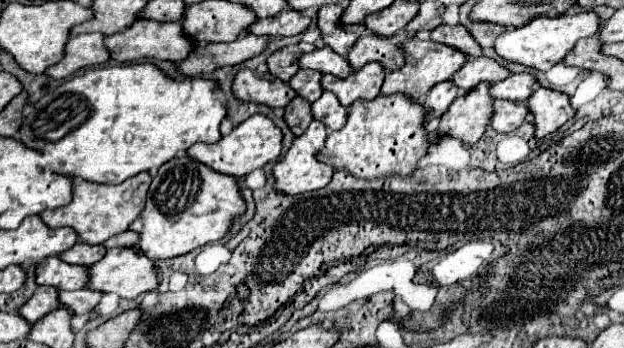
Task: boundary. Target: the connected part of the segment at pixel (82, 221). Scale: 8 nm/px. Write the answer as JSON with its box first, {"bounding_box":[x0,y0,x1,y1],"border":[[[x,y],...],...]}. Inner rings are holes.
{"bounding_box":[40,172,150,244],"border":[[[142,172],[138,176],[132,176],[130,180],[110,186],[110,184],[86,184],[84,180],[74,180],[74,194],[72,202],[62,208],[54,210],[44,210],[40,214],[42,222],[50,228],[60,228],[60,226],[70,226],[78,234],[78,240],[84,244],[102,244],[108,238],[126,232],[130,222],[138,218],[142,212],[142,190],[144,190],[144,200],[146,192],[150,186],[150,174]]]}

